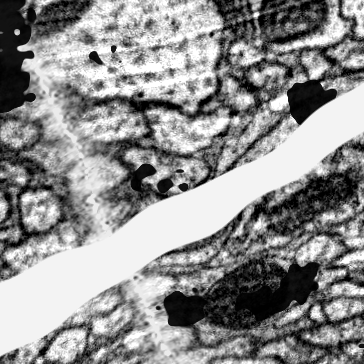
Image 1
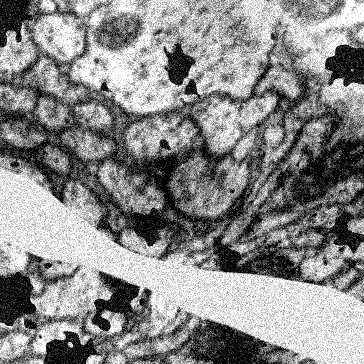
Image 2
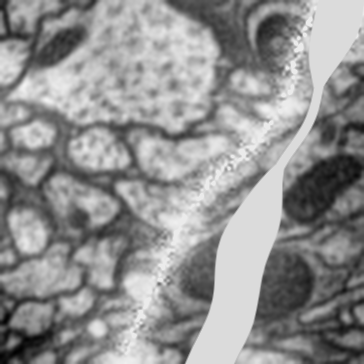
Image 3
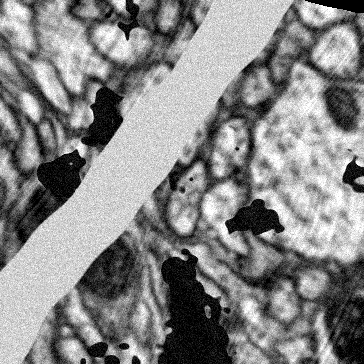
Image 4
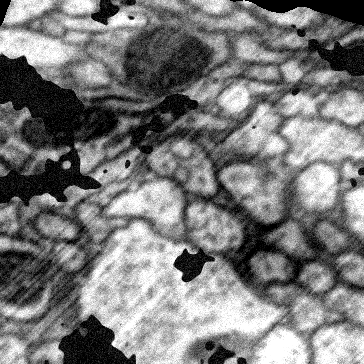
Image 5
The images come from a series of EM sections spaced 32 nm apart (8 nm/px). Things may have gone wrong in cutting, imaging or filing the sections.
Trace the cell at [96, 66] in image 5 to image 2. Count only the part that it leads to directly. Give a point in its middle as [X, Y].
[312, 238]

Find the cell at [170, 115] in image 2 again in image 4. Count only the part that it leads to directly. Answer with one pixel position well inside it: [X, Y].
[229, 146]

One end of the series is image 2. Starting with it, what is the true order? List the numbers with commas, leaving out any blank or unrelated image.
2, 4, 5, 3, 1

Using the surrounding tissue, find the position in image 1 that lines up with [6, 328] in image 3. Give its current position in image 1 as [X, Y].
[45, 359]

